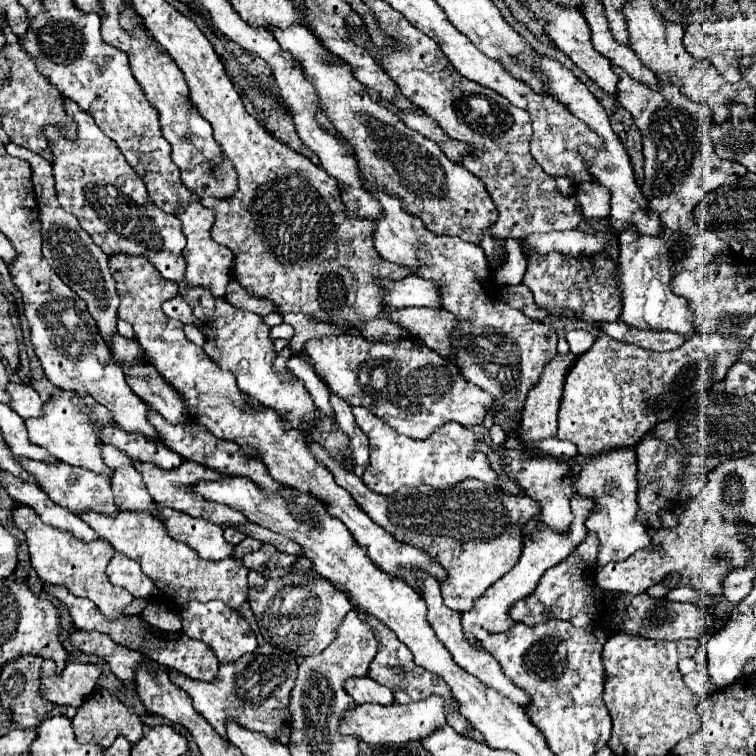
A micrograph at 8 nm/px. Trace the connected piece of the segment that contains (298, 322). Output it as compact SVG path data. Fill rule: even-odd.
M284 314L284 322L288 322L294 328L294 338L288 342L292 352L298 352L306 340L338 334L340 328L330 328L318 320L310 320L304 314Z

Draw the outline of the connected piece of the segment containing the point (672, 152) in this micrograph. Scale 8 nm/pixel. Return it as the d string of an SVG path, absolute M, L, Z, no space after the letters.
M612 66L612 70L618 74L618 100L620 104L634 116L636 126L642 132L642 142L644 142L644 184L642 184L642 194L648 202L648 212L656 212L662 222L662 234L658 236L640 236L636 228L630 224L620 236L620 256L618 256L618 290L622 296L622 314L620 320L634 328L648 328L648 330L672 330L678 334L692 334L692 310L688 310L688 300L682 296L676 296L670 288L672 278L678 274L678 270L684 270L686 264L692 264L692 268L698 266L698 260L714 260L714 262L724 262L724 258L732 260L734 252L726 246L724 240L716 236L712 230L704 230L696 224L694 208L696 204L704 198L704 194L732 184L736 180L742 180L750 174L748 168L742 164L734 164L730 160L718 158L718 154L712 148L712 142L708 138L710 126L712 126L712 112L708 106L692 102L688 96L680 94L678 86L672 86L666 78L666 74L658 76L658 90L652 90L644 86L642 82L634 82L634 78L628 76L628 72L620 70L620 66Z

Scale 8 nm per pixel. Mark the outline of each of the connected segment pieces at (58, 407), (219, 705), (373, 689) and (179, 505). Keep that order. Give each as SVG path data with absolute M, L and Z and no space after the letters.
M60 392L60 394L52 396L44 404L44 412L40 418L26 420L28 438L34 444L44 446L60 462L80 466L80 468L92 470L96 474L110 476L112 468L108 468L102 460L102 450L100 450L102 442L98 436L98 432L106 424L116 424L116 422L112 418L112 414L108 414L108 410L104 410L104 406L100 406L92 396L80 396L80 394L72 394L72 392Z
M258 636L258 650L244 654L240 660L220 666L216 682L192 680L184 674L172 674L170 680L186 690L194 708L212 724L222 740L226 738L226 722L236 722L252 732L260 732L270 740L288 744L290 738L290 690L292 690L292 656Z
M356 678L356 680L348 680L346 682L346 692L354 698L356 704L392 704L394 696L386 686L380 686L376 680L372 678Z
M136 462L134 466L136 466L136 470L142 472L144 484L148 488L150 496L158 502L158 506L166 506L166 508L184 512L184 514L194 516L194 518L204 518L204 520L214 522L214 524L240 524L240 522L244 522L244 516L238 510L232 510L232 508L228 508L224 504L218 504L218 502L208 502L206 498L200 498L200 494L194 490L194 486L200 480L224 478L224 474L220 474L218 470L212 470L212 468L208 468L204 464L198 464L198 462L184 462L176 470L160 470L156 466L150 466L148 462Z

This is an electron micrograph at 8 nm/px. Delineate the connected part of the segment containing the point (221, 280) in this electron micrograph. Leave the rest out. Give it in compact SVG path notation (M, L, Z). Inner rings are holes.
M192 196L192 200L188 202L188 206L184 210L176 212L176 218L182 222L182 232L188 240L186 248L182 250L182 256L186 260L186 282L188 286L200 286L212 292L212 296L216 298L224 298L226 296L226 286L230 280L230 270L232 270L232 260L234 254L220 246L218 242L212 240L212 222L216 222L216 212L212 208L206 208L200 204L198 196Z

